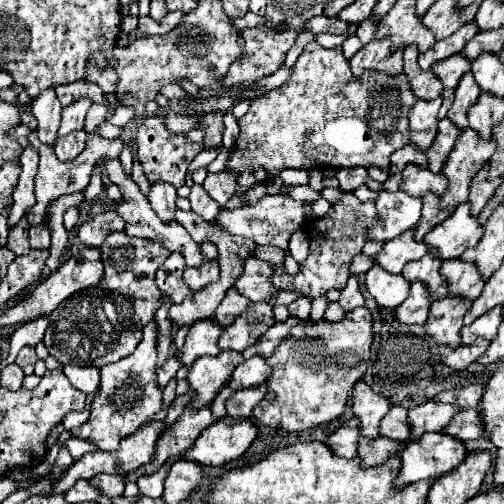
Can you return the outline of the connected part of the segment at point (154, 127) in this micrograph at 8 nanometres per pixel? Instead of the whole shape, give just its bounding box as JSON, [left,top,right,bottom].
[136,116,204,188]

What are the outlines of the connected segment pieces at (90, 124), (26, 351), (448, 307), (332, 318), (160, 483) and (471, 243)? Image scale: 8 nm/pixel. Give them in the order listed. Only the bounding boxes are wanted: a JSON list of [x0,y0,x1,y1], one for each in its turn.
[[84,104,108,134],[15,346,38,368],[424,296,470,348],[324,302,345,322],[136,458,176,498],[424,204,484,262]]

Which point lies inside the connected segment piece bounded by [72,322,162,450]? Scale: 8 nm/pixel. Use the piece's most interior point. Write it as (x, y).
(128, 396)

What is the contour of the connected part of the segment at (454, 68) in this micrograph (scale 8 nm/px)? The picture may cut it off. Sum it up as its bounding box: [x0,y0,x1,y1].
[432,54,470,118]

